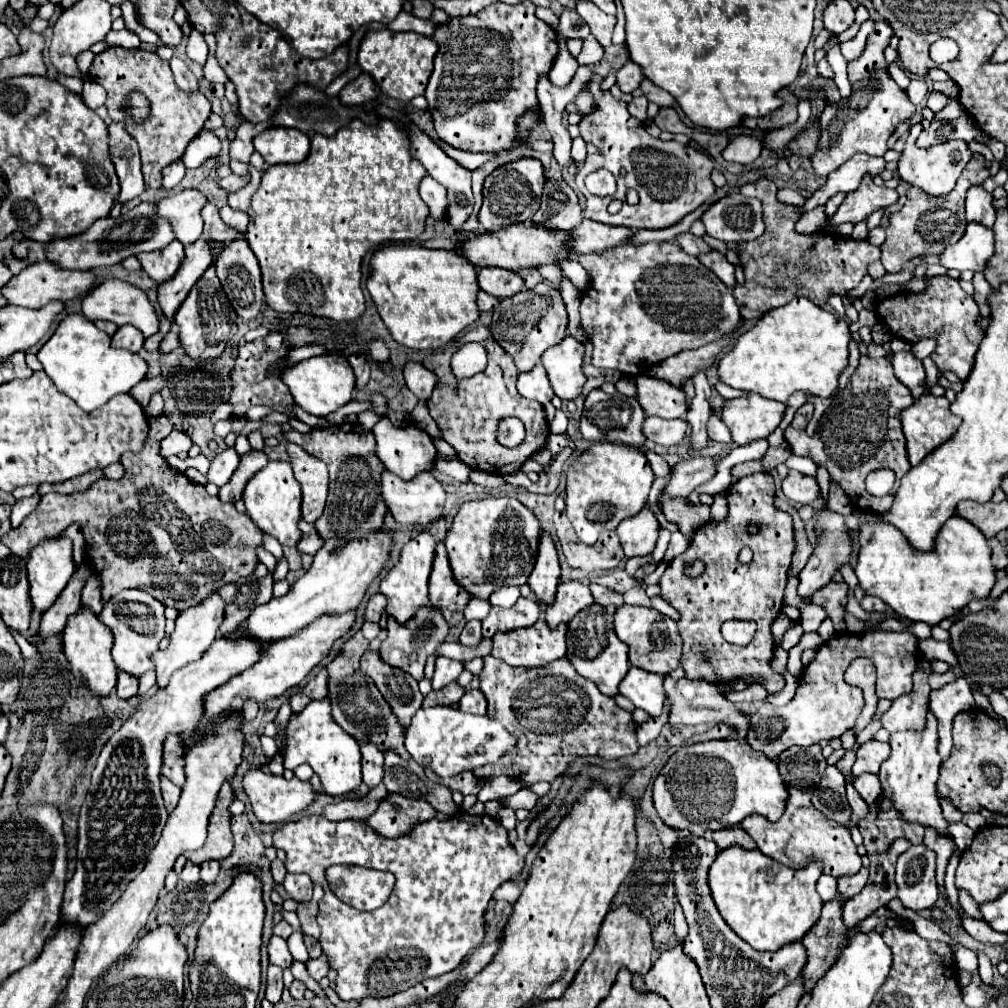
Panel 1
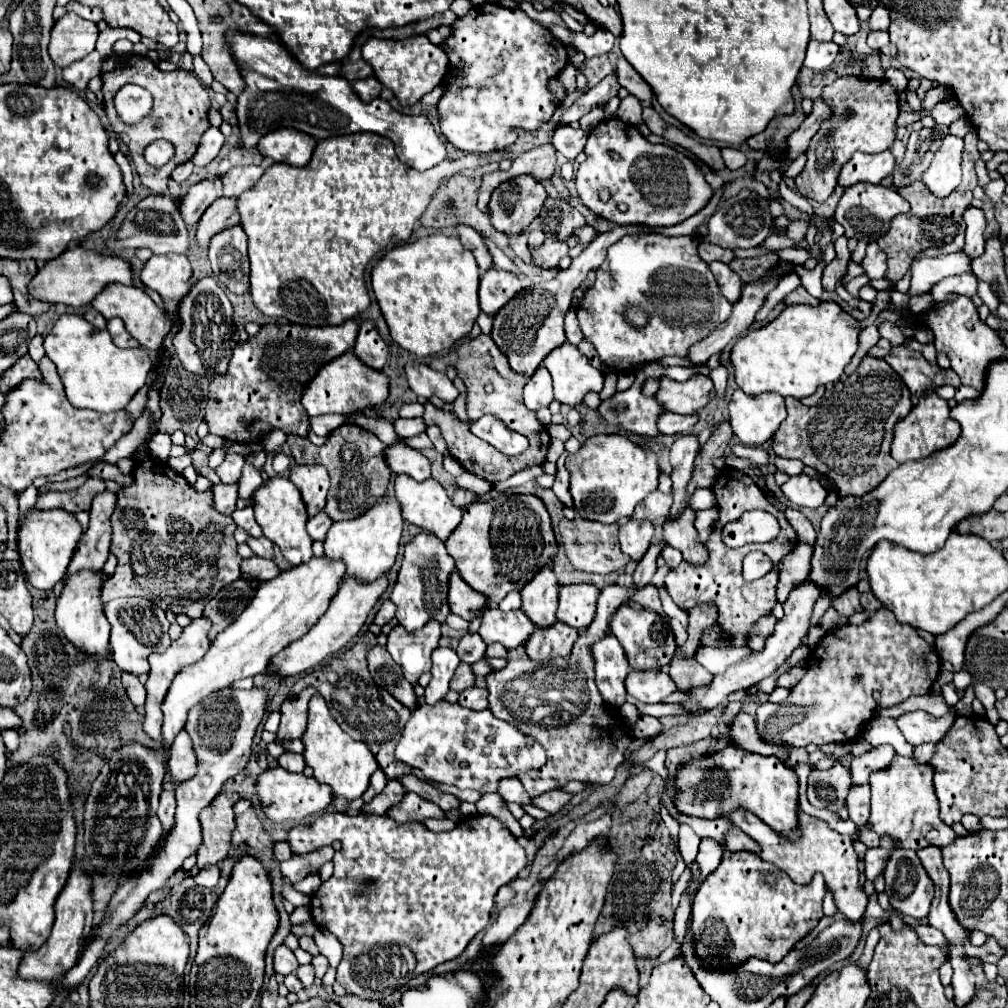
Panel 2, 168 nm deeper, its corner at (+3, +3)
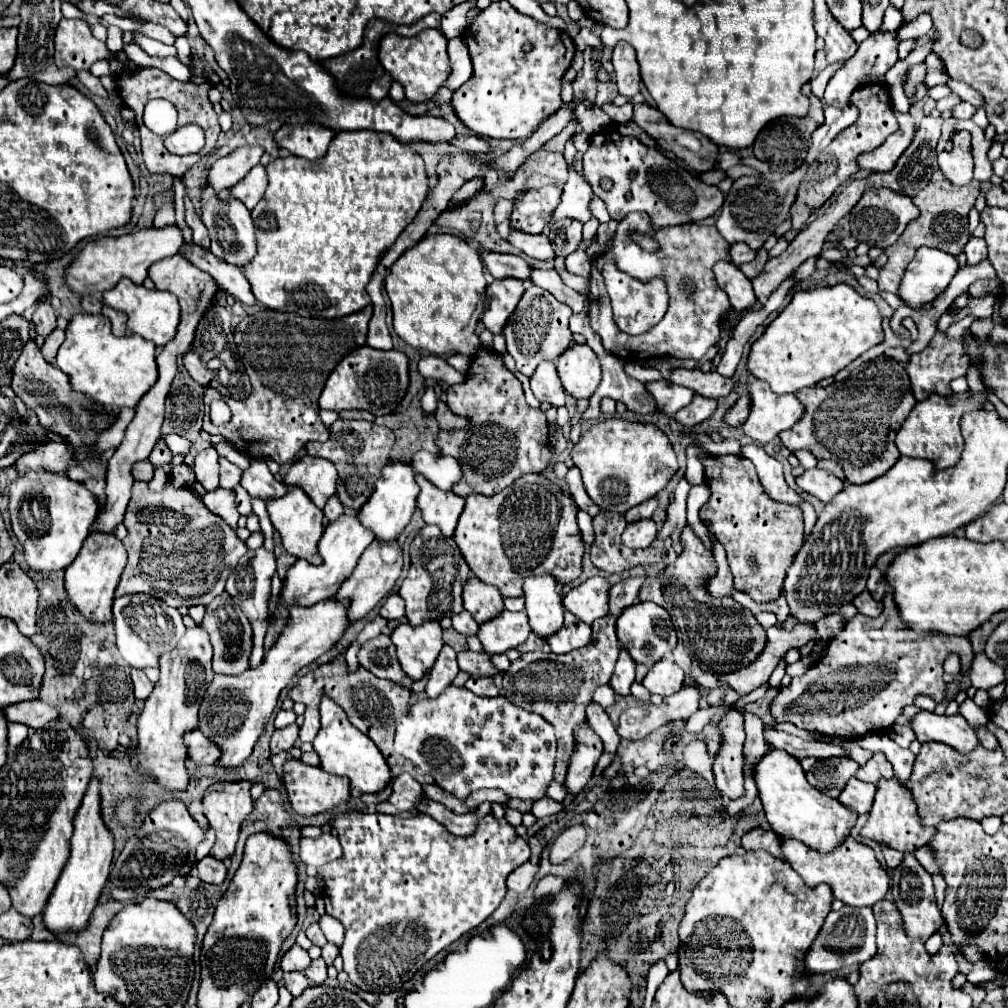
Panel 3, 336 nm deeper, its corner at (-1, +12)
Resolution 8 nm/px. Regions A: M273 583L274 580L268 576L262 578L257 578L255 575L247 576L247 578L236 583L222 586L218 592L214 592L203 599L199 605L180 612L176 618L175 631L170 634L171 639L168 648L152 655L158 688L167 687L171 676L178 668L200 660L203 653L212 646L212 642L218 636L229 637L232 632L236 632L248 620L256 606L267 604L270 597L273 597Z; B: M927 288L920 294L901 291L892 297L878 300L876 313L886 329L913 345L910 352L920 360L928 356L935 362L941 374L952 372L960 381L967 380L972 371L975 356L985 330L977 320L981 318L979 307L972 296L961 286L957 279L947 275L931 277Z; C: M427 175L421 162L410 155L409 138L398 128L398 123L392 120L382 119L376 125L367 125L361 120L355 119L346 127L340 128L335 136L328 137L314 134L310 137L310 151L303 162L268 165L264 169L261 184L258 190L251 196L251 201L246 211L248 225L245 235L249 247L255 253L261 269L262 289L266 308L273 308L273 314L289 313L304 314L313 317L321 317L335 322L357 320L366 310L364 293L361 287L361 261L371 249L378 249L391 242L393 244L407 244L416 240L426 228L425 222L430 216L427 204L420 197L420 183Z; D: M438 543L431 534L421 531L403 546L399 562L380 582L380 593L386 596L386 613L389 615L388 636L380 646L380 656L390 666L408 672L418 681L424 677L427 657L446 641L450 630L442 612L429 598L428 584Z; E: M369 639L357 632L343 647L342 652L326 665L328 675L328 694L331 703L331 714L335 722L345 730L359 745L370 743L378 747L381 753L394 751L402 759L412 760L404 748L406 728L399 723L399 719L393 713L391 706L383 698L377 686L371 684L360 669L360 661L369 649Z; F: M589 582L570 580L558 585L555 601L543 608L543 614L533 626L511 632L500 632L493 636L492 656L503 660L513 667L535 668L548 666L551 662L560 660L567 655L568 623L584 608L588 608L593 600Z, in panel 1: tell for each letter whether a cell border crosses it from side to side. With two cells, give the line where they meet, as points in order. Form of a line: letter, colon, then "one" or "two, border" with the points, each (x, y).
A: two, border (218, 592), (224, 603), (223, 619), (218, 627), (220, 635)
B: two, border (912, 344), (921, 338), (932, 336), (935, 339), (935, 348), (930, 356)
C: one
D: two, border (435, 609), (425, 606), (421, 607), (404, 623), (398, 623), (389, 616)
E: one
F: two, border (542, 615), (546, 623), (552, 628), (559, 623), (567, 624)

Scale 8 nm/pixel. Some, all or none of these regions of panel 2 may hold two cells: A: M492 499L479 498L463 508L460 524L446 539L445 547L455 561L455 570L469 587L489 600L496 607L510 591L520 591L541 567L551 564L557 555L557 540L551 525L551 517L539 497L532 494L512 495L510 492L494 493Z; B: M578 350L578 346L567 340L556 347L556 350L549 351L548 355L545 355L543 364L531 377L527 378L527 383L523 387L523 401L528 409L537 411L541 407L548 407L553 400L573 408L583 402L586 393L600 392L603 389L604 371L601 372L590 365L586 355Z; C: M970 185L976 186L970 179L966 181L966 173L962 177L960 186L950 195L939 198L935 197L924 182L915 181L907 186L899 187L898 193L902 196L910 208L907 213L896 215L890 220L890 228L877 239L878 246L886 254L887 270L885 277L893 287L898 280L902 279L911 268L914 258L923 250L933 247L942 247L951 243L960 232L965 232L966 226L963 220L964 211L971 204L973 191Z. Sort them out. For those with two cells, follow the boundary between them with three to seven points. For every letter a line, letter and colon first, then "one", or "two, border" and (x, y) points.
A: one
B: two, border (543, 363), (550, 376), (552, 394), (555, 399)
C: one

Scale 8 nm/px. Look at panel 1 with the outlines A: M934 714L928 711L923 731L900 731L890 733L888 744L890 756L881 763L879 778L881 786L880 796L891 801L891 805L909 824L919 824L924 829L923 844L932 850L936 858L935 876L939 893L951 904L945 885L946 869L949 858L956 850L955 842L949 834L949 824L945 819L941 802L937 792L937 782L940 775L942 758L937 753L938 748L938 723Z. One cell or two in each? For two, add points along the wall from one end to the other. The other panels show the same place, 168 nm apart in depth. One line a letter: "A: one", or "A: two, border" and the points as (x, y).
A: two, border (924, 829), (931, 828), (938, 833), (950, 837)

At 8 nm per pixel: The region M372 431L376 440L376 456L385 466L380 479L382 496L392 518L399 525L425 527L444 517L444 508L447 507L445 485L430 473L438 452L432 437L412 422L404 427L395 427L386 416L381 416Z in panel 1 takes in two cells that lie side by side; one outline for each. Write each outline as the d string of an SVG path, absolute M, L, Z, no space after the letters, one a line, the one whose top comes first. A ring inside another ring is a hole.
M381 416L379 422L372 429L376 440L376 456L383 462L388 472L397 474L403 480L412 480L424 472L434 468L434 459L438 452L432 442L432 437L424 430L417 428L415 423L404 427L395 427L386 416Z
M387 469L382 472L382 496L392 518L395 518L399 525L425 527L444 517L444 508L447 507L445 485L433 477L430 472L424 472L412 480L403 480Z

